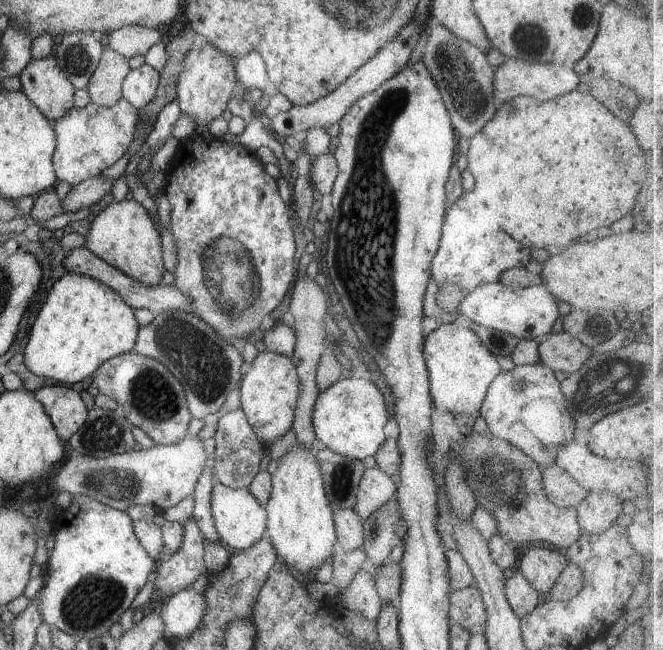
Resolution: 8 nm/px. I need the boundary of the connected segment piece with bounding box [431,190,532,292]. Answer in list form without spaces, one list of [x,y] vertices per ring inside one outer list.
[[[464,191],[447,208],[440,246],[431,260],[431,278],[438,288],[450,283],[470,292],[482,285],[498,282],[505,270],[525,267],[532,260],[530,252],[527,246],[491,223],[485,204],[478,200],[476,192]]]

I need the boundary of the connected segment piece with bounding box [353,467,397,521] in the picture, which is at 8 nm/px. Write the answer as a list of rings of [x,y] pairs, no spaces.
[[[378,468],[366,469],[359,484],[358,500],[353,509],[365,521],[374,511],[394,498],[396,484]]]

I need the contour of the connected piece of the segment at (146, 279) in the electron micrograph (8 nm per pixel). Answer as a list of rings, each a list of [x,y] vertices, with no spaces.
[[[134,199],[112,202],[95,217],[90,233],[85,239],[85,246],[110,266],[147,287],[154,287],[162,283],[165,266],[162,238],[152,221],[147,210]]]

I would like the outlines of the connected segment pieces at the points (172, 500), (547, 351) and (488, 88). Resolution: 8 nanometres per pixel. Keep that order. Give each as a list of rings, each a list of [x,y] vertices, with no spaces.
[[[198,436],[171,445],[154,445],[149,449],[127,449],[108,457],[96,458],[74,454],[68,450],[54,477],[54,487],[72,496],[86,495],[106,506],[126,511],[134,504],[152,506],[162,515],[195,491],[198,479],[207,465],[209,454]]]
[[[559,331],[556,334],[549,333],[538,345],[539,362],[550,370],[562,370],[568,375],[579,369],[592,356],[591,348],[574,338],[569,332]]]
[[[431,22],[431,32],[425,49],[421,61],[439,88],[456,134],[466,138],[476,135],[498,109],[493,95],[495,68],[488,63],[486,53],[481,48],[456,36],[440,23]]]

